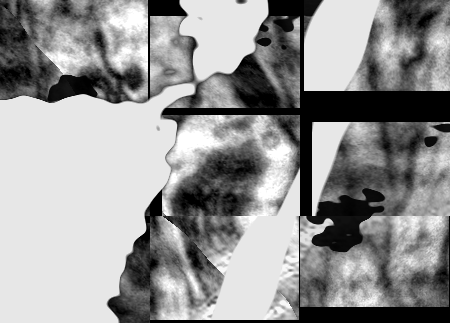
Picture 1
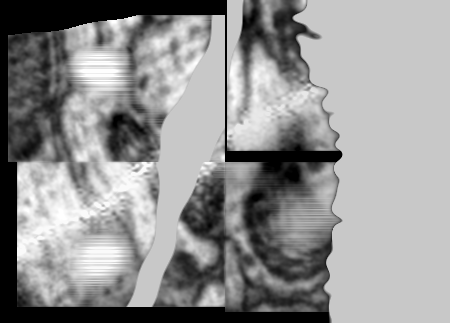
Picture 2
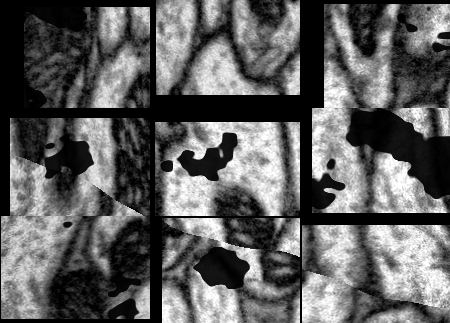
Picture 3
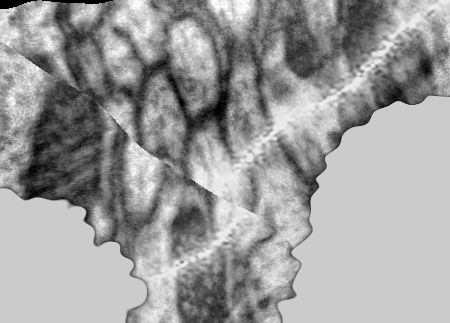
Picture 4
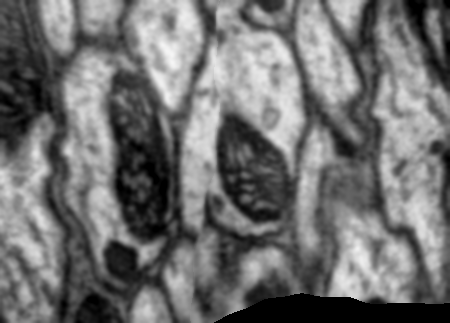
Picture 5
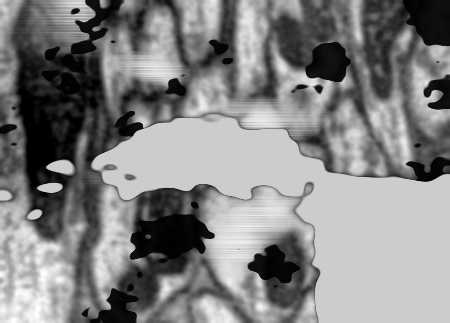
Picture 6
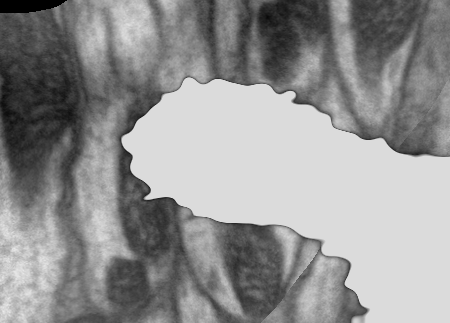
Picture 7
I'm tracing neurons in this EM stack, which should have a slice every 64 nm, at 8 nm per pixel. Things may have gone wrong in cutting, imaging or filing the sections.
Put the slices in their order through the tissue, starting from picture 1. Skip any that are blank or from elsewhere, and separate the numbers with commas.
1, 2, 5, 7, 3, 6, 4

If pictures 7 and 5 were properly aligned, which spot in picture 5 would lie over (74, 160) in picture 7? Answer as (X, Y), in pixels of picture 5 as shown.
(63, 141)

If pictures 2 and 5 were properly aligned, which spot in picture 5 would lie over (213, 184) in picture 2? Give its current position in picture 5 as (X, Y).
(152, 173)

